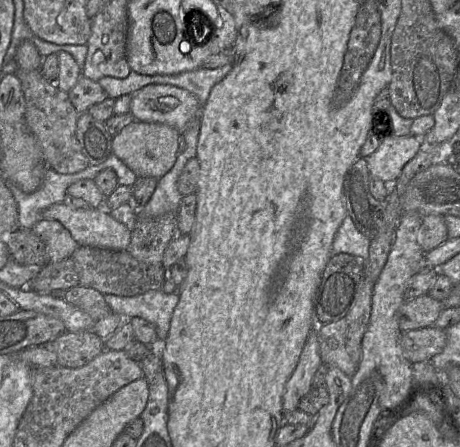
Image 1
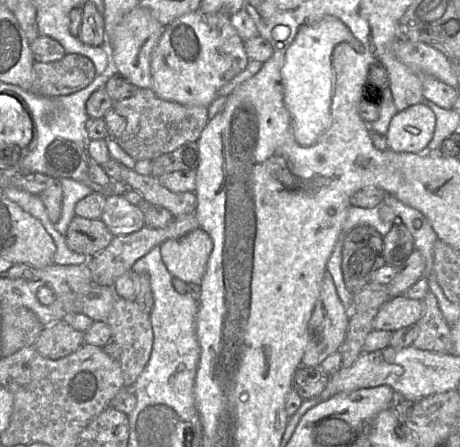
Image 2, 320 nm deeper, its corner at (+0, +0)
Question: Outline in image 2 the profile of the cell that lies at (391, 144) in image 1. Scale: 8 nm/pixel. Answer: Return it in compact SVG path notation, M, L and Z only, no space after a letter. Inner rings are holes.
M423 102L417 103L393 116L385 135L387 146L394 152L424 154L434 128L432 110Z

